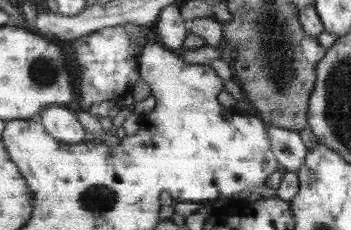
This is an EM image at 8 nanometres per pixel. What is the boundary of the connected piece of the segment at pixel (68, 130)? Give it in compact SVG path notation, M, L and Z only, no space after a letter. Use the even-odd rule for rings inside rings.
M61 105L45 107L39 119L47 126L47 131L64 144L87 142L87 128L70 108Z

